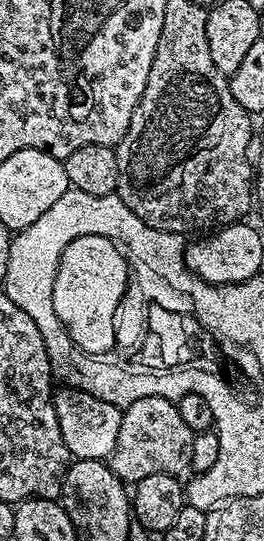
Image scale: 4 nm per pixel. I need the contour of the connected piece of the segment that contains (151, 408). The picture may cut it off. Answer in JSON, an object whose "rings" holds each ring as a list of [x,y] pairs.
{"rings":[[[164,397],[137,399],[123,409],[121,431],[117,433],[117,443],[109,458],[110,467],[125,483],[140,481],[145,475],[183,475],[191,469],[195,435],[181,419],[176,402]]]}

